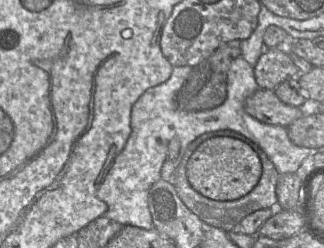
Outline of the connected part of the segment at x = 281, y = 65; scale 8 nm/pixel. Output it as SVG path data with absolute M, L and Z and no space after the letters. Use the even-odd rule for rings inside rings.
M266 47L253 69L259 88L273 91L284 80L299 76L298 68L282 48Z

